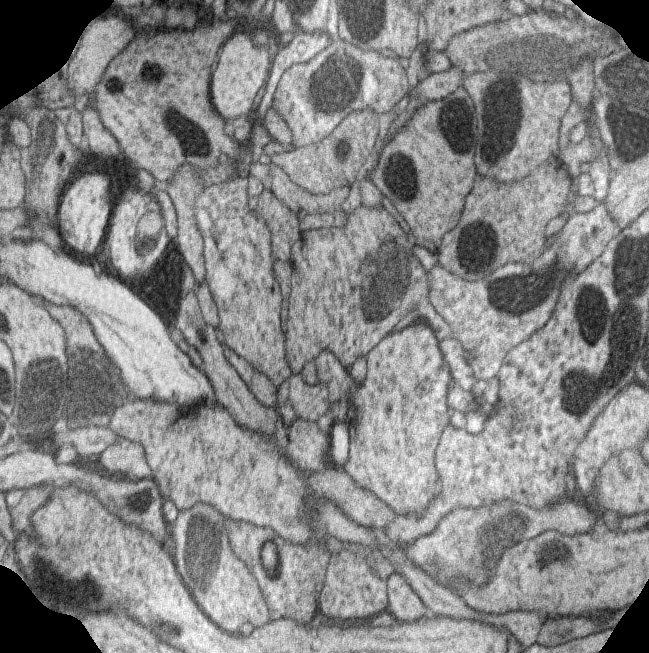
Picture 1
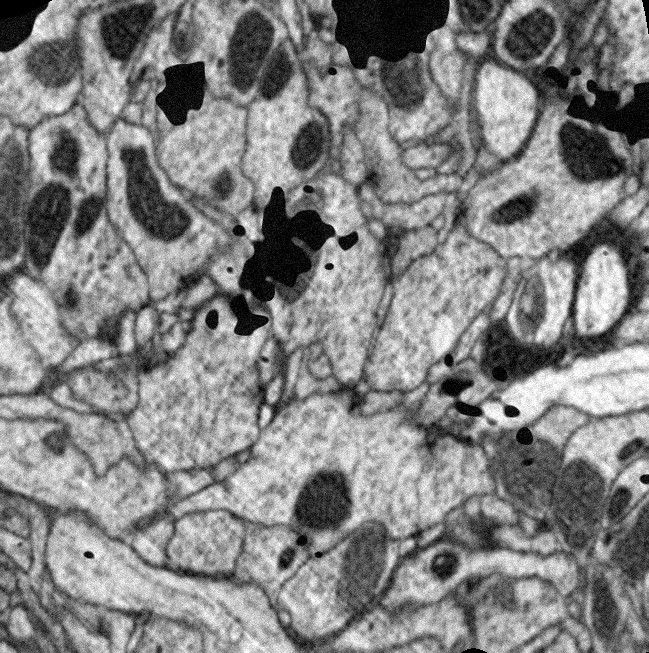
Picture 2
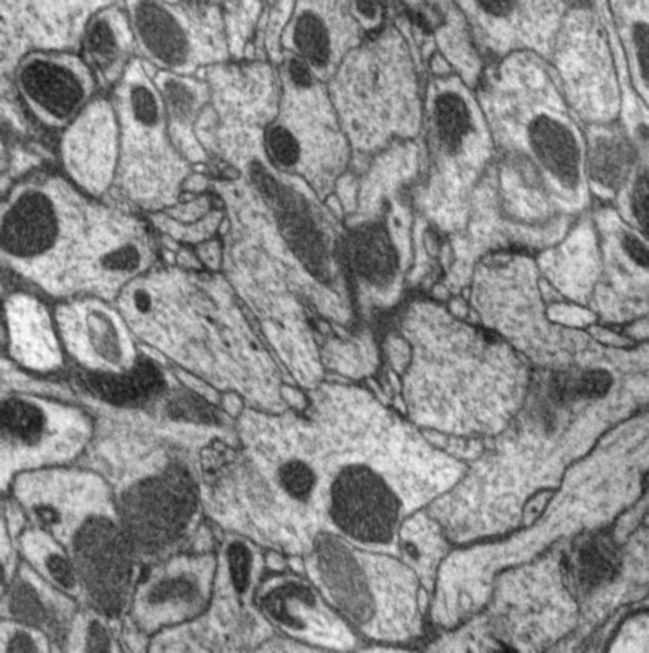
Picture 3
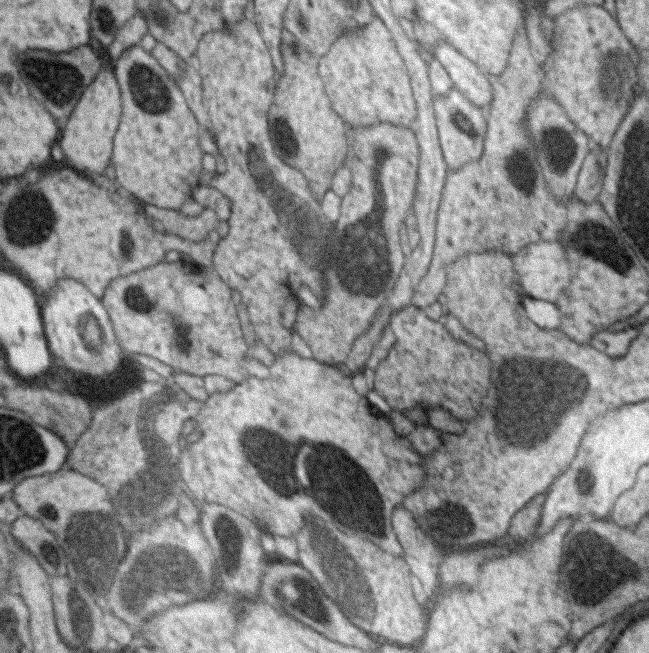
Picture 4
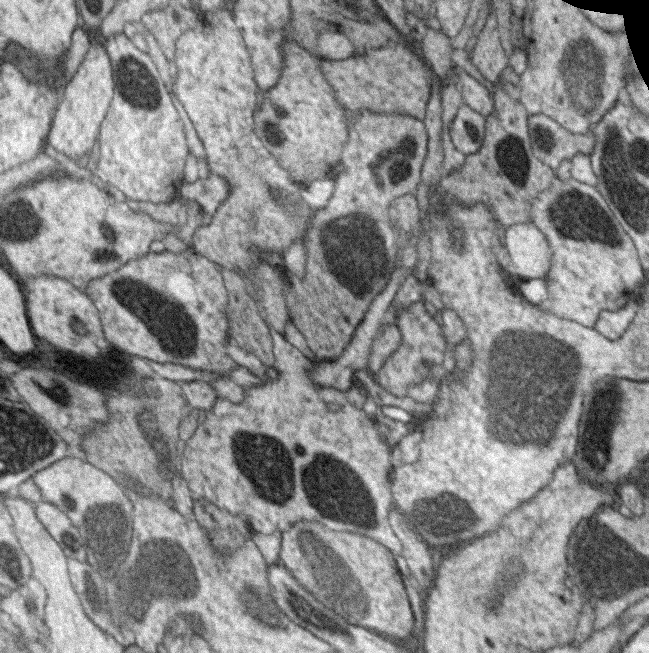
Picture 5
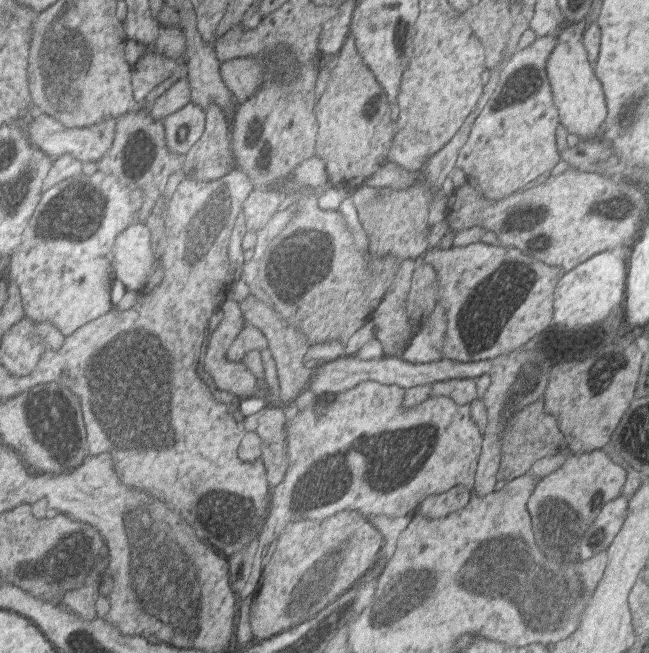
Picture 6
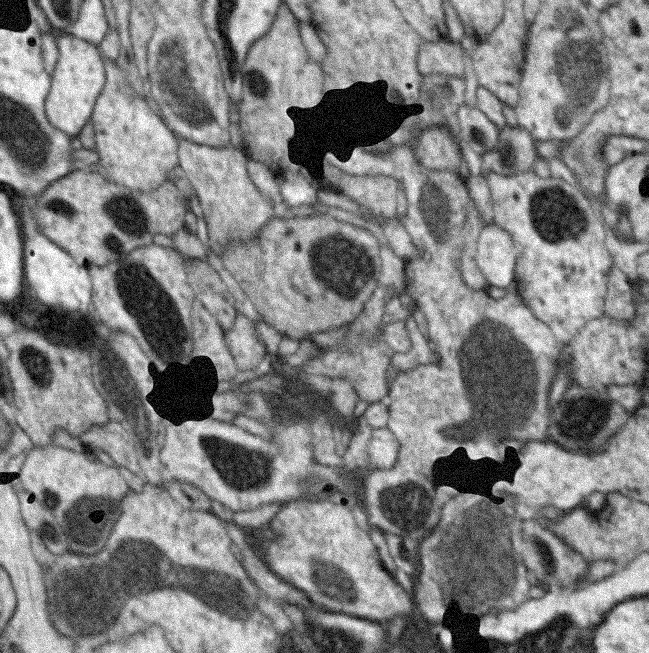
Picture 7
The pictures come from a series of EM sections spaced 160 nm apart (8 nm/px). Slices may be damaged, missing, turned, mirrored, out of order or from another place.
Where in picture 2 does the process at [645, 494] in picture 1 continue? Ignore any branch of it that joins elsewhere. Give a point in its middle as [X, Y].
[1, 361]

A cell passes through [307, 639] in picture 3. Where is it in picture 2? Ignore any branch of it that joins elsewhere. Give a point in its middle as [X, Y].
[426, 575]

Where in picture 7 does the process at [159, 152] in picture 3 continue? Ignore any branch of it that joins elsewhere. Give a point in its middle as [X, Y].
[133, 145]

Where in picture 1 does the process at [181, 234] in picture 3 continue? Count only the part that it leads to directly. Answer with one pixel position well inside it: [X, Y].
[295, 198]

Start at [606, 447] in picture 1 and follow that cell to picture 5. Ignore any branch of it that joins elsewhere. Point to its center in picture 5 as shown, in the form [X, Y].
[529, 252]

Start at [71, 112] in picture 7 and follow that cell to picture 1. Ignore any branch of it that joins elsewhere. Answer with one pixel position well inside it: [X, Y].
[244, 70]

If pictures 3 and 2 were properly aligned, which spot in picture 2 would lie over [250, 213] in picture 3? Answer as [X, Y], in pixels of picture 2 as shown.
[357, 204]

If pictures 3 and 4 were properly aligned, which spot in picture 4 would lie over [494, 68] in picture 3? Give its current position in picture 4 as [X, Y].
[506, 75]

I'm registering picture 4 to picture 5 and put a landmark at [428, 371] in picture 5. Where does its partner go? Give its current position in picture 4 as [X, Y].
[419, 371]

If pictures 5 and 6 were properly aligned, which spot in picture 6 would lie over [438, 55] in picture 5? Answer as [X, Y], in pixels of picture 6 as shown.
[219, 47]

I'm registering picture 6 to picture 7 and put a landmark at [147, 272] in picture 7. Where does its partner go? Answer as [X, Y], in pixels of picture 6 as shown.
[507, 263]

